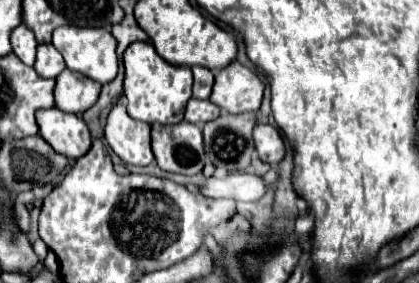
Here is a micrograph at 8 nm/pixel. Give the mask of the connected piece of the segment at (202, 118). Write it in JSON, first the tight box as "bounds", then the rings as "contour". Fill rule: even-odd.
{"bounds":[185,98,219,124],"contour":[[[191,98],[187,102],[187,110],[185,110],[185,120],[187,122],[193,122],[193,124],[205,124],[213,118],[219,116],[219,106],[215,106],[213,102],[209,100],[197,100],[197,98]]]}

